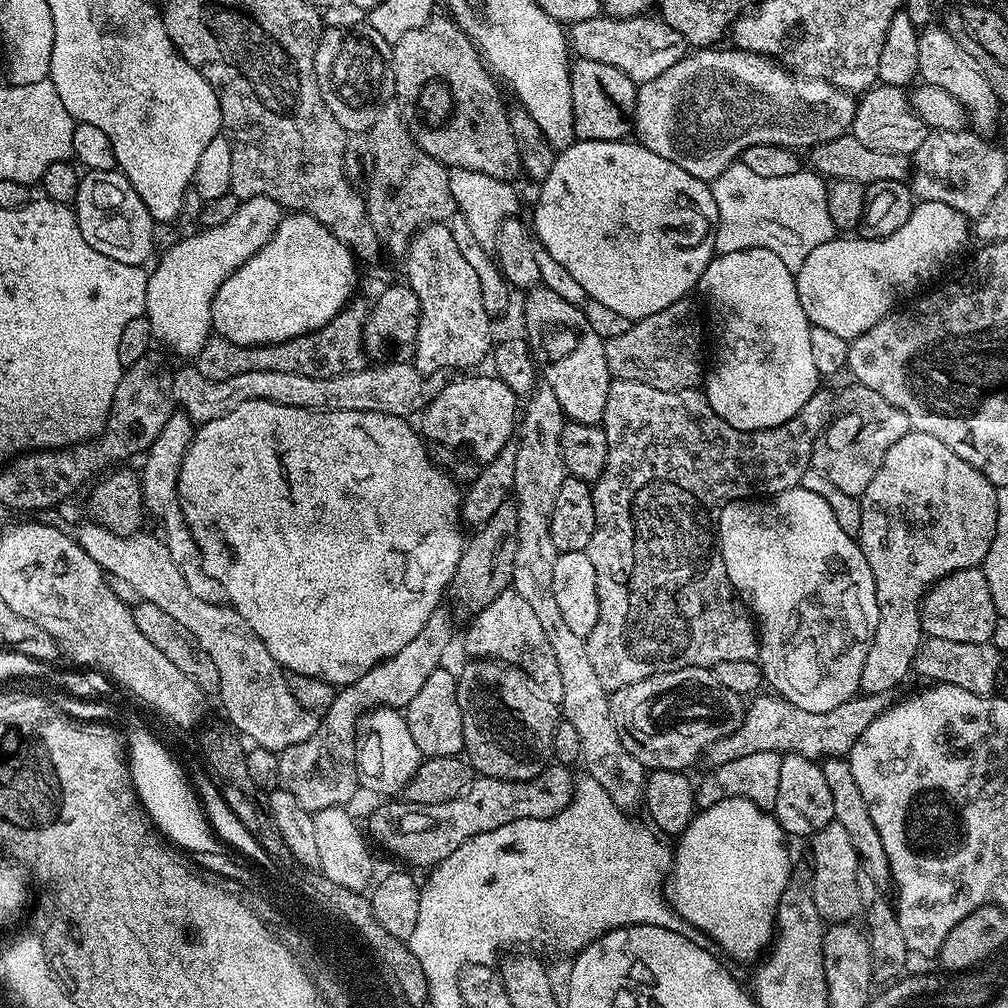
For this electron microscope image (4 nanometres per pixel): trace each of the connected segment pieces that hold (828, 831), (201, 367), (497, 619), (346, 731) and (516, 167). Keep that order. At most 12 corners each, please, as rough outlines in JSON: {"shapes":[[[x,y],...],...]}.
{"shapes":[[[833,822],[811,837],[816,909],[855,921],[860,856]],[[369,301],[281,344],[209,335],[198,374],[330,378],[366,367]],[[513,590],[475,613],[472,658],[514,664],[557,706],[558,658]],[[444,610],[398,654],[335,693],[280,784],[309,812],[351,805],[356,730],[408,707],[441,667]],[[447,15],[392,44],[416,145],[449,169],[522,172],[509,109]]]}

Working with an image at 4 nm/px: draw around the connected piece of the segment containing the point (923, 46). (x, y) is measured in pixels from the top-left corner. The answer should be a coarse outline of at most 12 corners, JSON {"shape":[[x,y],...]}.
{"shape":[[942,26],[920,32],[919,79],[950,94],[980,136],[1002,105]]}

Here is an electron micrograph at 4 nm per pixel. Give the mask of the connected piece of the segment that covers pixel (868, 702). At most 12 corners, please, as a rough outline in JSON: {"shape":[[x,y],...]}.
{"shape":[[857,694],[829,712],[757,695],[709,765],[770,750],[847,757],[890,704]]}

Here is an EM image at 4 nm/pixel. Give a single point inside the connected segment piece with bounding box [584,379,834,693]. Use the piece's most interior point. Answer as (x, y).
(665, 602)

